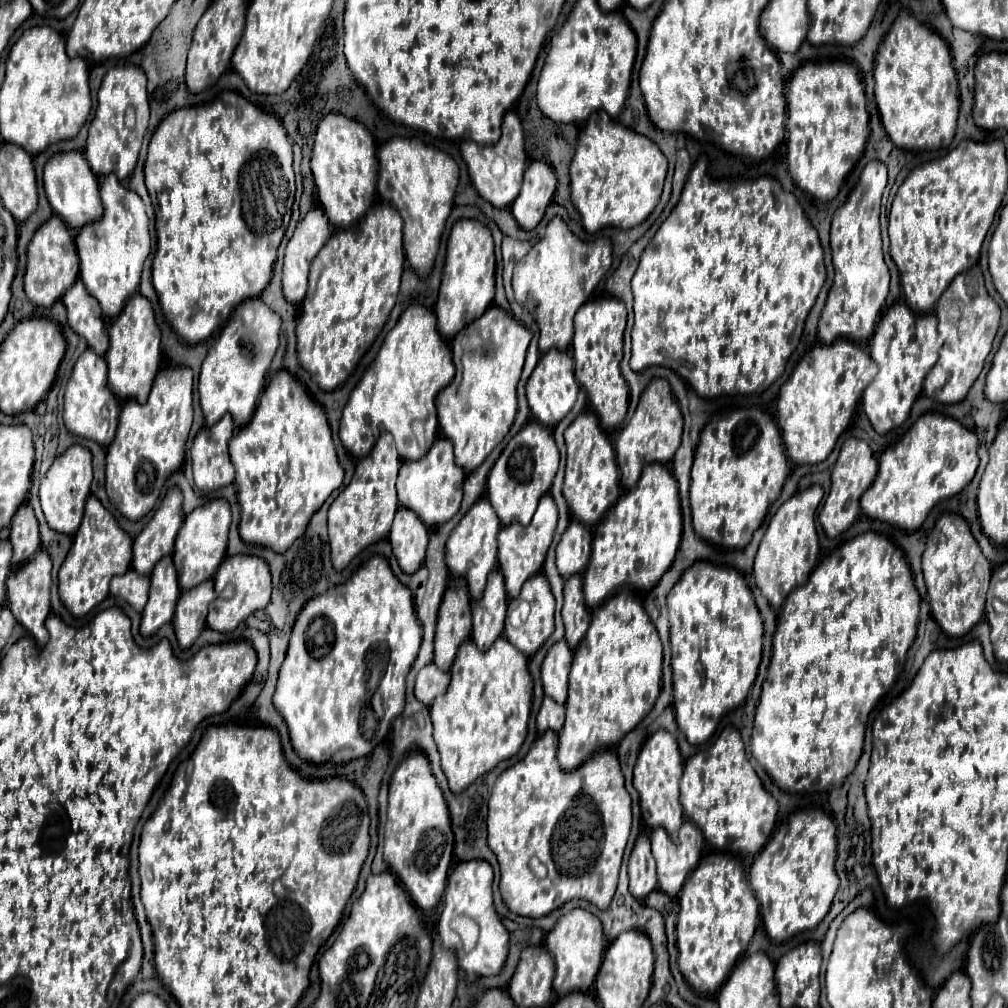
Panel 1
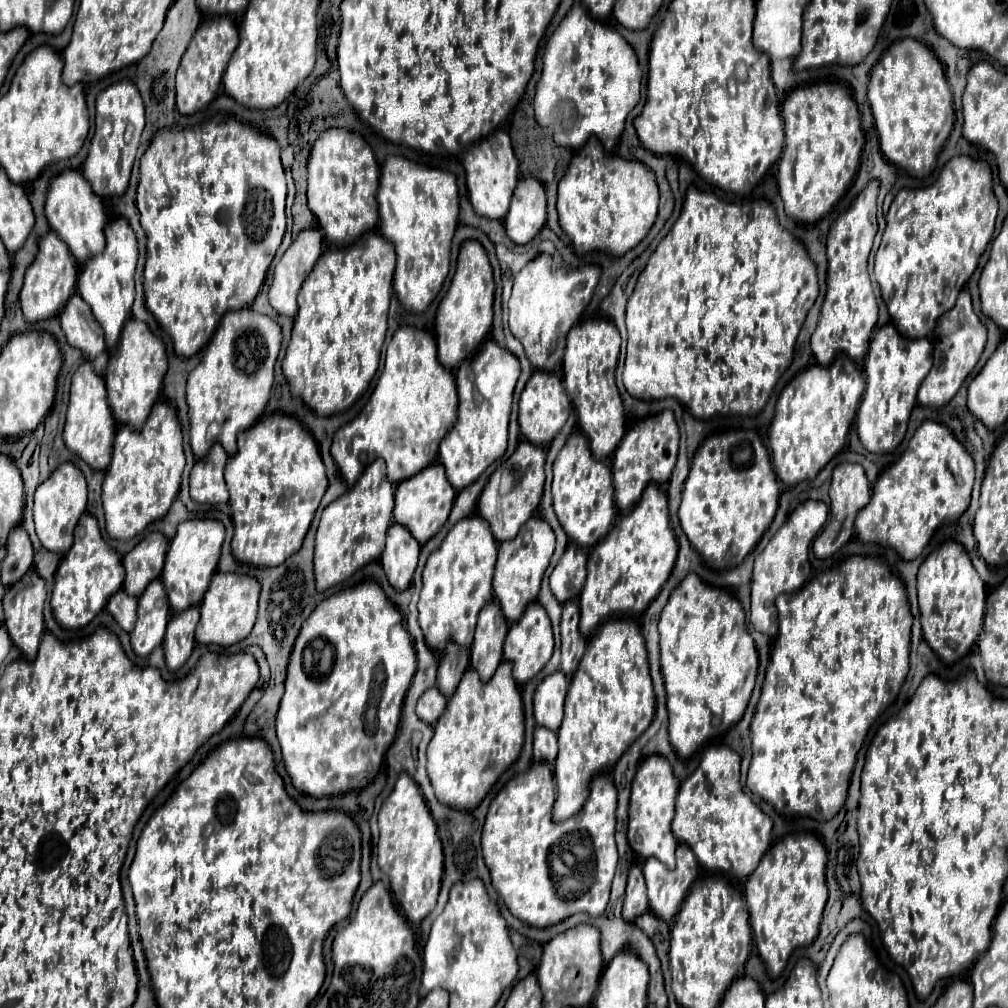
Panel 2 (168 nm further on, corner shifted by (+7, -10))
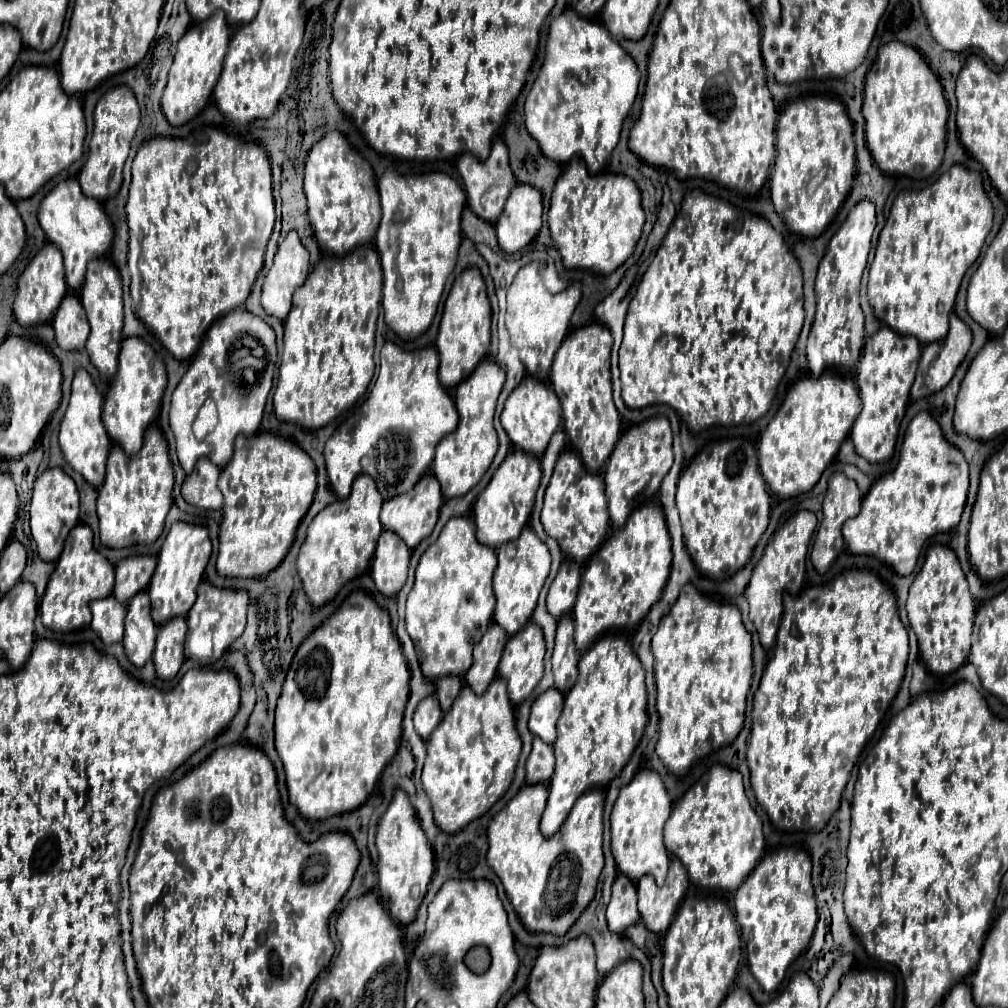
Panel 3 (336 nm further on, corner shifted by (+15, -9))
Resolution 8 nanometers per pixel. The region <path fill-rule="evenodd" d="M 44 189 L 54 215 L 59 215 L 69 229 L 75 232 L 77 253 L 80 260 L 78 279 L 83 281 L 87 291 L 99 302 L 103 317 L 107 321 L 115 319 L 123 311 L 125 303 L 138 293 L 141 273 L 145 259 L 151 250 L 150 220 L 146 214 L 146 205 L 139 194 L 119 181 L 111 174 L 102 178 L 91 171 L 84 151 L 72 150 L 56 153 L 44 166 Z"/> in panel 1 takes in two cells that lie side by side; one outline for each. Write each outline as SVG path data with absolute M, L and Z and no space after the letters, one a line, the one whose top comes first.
M72 150L56 153L44 166L44 189L54 215L59 215L73 232L92 224L103 216L104 206L100 195L100 177L91 171L84 151Z
M111 174L100 179L100 195L103 216L75 232L74 240L80 260L78 279L99 302L103 317L111 321L123 311L125 303L139 292L141 270L149 256L152 241L146 205L139 194Z

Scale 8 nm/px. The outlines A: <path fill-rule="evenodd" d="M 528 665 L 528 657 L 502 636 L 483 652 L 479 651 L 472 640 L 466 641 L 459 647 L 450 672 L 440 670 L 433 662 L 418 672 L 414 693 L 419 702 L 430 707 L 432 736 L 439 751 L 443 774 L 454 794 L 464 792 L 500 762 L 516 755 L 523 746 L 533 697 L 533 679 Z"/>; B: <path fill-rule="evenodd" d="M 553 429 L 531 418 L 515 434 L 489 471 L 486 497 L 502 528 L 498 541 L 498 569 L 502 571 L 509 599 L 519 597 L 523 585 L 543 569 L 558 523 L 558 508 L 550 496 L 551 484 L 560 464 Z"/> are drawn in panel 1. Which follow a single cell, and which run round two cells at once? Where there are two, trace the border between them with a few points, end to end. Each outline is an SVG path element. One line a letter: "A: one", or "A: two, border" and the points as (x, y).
A: two, border (450, 672), (450, 681), (446, 691), (439, 695), (430, 706)
B: two, border (549, 493), (546, 493), (538, 501), (535, 511), (527, 524), (514, 522), (502, 526)

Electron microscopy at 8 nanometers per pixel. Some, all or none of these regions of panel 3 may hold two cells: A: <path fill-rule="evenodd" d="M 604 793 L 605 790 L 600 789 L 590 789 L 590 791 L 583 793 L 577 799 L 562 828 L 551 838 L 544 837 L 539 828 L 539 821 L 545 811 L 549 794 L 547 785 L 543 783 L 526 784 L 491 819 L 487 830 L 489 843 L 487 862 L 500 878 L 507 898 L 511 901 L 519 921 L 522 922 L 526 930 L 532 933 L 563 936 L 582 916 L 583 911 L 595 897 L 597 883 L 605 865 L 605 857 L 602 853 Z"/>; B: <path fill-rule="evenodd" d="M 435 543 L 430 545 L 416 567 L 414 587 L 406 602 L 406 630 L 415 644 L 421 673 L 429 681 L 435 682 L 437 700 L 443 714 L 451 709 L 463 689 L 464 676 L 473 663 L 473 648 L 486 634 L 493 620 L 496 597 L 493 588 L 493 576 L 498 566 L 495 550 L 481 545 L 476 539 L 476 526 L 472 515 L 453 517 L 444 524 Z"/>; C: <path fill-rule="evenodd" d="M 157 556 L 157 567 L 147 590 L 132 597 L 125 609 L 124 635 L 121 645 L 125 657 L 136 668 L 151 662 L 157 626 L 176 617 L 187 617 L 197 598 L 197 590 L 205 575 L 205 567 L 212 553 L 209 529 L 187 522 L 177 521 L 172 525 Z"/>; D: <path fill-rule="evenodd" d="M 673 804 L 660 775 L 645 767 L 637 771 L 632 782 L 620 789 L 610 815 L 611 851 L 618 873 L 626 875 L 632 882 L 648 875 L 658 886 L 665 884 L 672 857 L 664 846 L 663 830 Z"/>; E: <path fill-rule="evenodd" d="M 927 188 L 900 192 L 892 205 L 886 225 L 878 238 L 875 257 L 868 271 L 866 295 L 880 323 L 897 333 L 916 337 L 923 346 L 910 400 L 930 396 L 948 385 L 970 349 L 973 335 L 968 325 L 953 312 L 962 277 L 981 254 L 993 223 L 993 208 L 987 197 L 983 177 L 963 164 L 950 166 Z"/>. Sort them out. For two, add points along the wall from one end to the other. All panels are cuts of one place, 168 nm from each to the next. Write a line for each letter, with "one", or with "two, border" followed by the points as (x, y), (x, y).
A: one
B: two, border (462, 678), (456, 675), (446, 675), (434, 681)
C: two, border (147, 590), (150, 602), (150, 615), (156, 626)
D: one
E: two, border (953, 312), (948, 318), (948, 329), (943, 339), (923, 346)

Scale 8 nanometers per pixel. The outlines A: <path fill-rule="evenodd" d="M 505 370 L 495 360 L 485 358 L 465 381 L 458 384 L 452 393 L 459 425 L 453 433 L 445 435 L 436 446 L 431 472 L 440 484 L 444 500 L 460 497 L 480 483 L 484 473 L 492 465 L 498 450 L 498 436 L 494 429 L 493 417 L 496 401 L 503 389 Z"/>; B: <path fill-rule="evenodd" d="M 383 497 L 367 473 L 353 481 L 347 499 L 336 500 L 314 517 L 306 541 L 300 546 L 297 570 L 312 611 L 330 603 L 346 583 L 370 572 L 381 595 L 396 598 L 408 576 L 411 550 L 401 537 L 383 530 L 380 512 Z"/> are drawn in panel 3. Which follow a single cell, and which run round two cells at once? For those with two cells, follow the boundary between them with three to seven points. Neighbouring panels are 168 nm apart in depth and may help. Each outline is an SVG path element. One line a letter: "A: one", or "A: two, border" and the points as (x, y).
A: one
B: two, border (382, 529), (376, 541), (369, 571)

